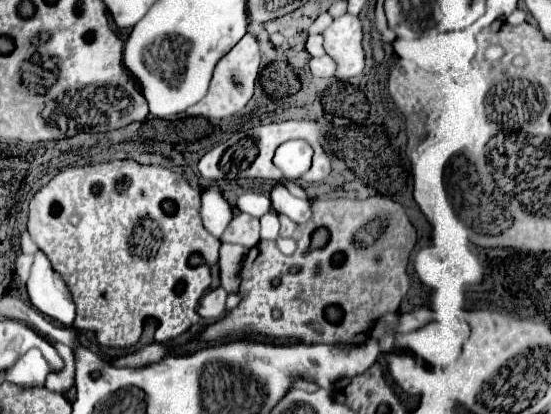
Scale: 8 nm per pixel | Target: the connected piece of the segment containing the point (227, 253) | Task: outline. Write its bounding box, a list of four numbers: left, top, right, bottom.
[220,243,248,293]

